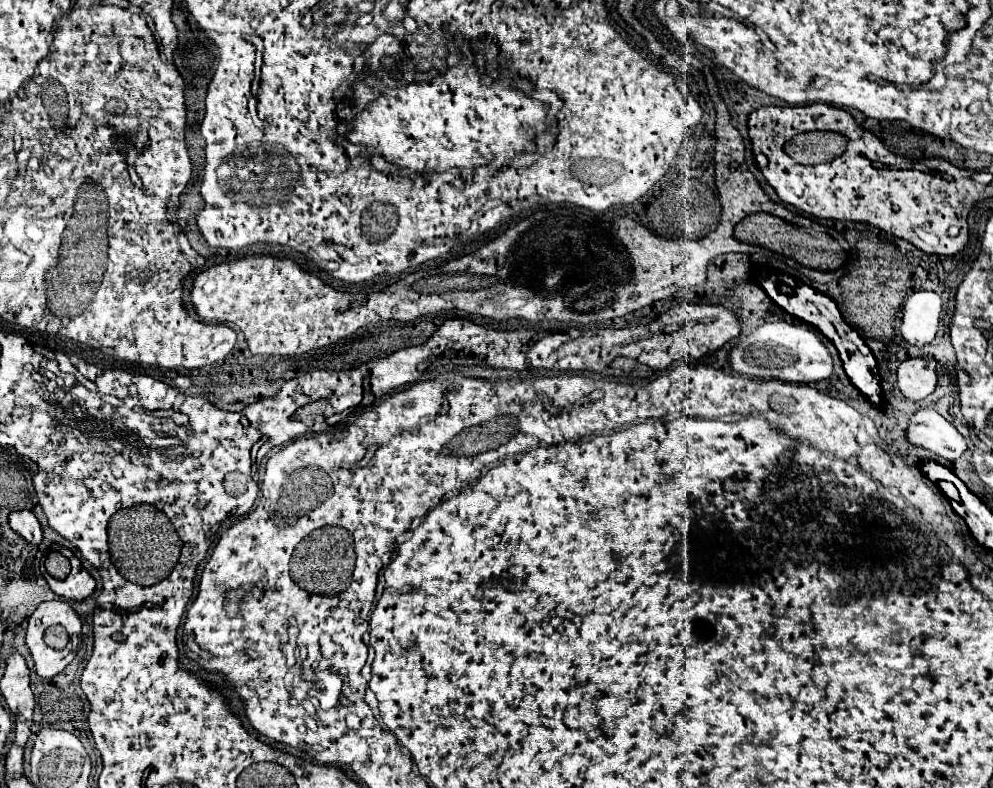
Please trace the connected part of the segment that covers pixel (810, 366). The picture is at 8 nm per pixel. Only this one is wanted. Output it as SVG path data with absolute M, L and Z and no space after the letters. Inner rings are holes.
M785 321L763 323L751 335L743 337L737 347L729 351L729 363L735 373L757 379L779 379L785 383L817 383L833 375L833 359L821 339L805 325L791 325Z

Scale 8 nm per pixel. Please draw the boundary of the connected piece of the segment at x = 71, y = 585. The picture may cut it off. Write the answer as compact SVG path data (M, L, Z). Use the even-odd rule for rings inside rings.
M71 557L71 571L65 579L55 579L49 573L45 573L45 579L49 587L67 601L81 601L95 591L93 577L87 573L87 569L81 565L77 557Z

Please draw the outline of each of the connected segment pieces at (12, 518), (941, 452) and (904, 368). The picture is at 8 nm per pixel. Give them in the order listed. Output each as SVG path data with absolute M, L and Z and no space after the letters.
M23 509L23 511L13 511L9 515L9 525L15 533L19 533L25 541L29 543L41 543L43 541L43 533L41 533L41 525L35 517L33 511Z
M919 409L911 417L907 439L909 443L929 449L947 461L959 459L969 449L965 437L933 409Z
M913 357L897 367L897 387L907 399L921 401L935 391L937 361L933 357Z

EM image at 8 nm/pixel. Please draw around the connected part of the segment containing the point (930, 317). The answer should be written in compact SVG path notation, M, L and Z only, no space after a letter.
M917 291L903 305L901 335L907 343L923 347L937 335L943 301L935 291Z

